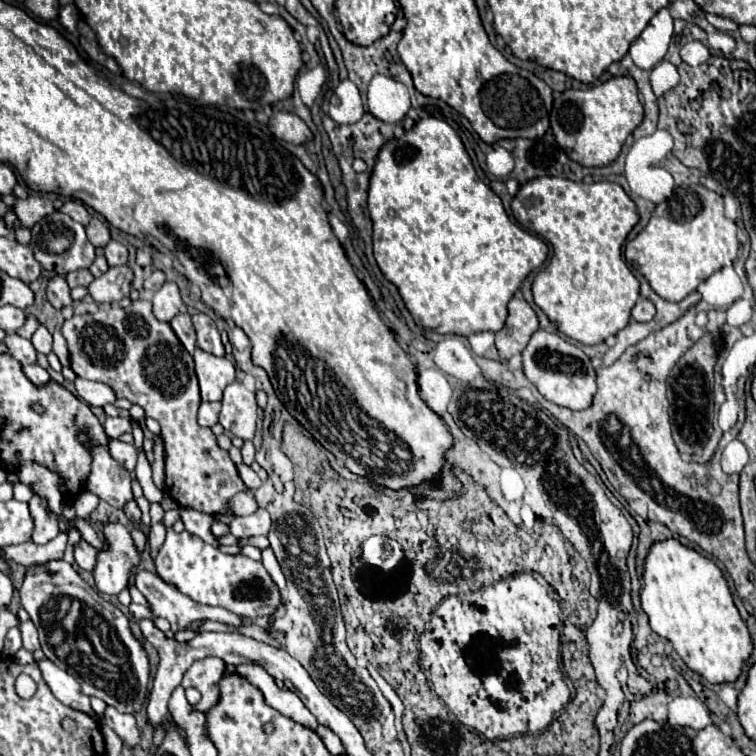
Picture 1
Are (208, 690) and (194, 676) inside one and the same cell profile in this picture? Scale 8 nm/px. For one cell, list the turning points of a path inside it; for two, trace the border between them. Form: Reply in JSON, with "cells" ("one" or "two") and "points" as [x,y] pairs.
{"cells":"one","points":[[200,682]]}

